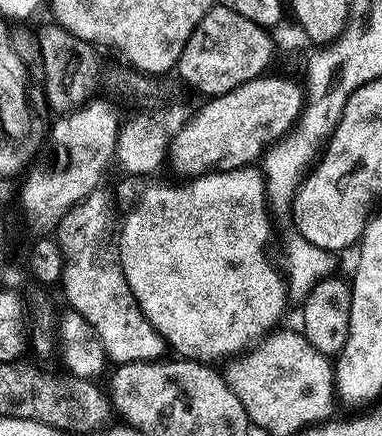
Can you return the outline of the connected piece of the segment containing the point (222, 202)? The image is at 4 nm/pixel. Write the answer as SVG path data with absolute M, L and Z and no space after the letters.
M243 166L240 170L215 170L186 181L190 182L183 186L150 186L139 196L126 219L121 219L116 257L130 294L163 343L169 349L171 346L179 359L218 364L257 346L281 323L288 282L266 255L272 206L261 169Z

